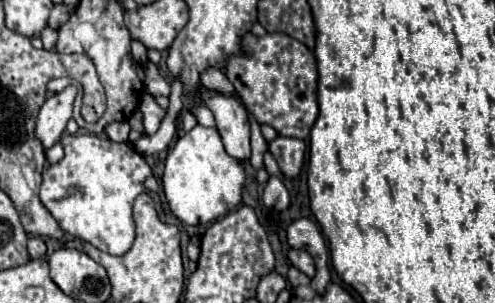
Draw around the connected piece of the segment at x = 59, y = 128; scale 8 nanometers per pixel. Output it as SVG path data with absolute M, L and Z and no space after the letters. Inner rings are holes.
M66 87L62 93L52 95L40 107L36 117L36 137L42 143L44 151L50 149L66 129L68 119L72 117L72 103L76 97L76 87Z

